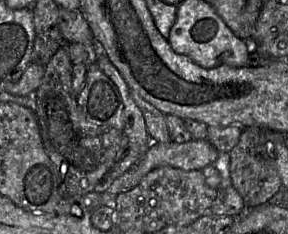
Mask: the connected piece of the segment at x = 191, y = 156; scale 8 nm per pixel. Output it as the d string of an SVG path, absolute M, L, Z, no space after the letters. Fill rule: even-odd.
M208 139L191 140L185 143L176 143L172 141L167 143L151 142L143 158L125 174L116 179L111 187L104 193L103 204L111 204L119 194L127 192L138 185L142 178L155 168L170 166L185 171L202 170L206 166L213 165L218 155L219 151Z

